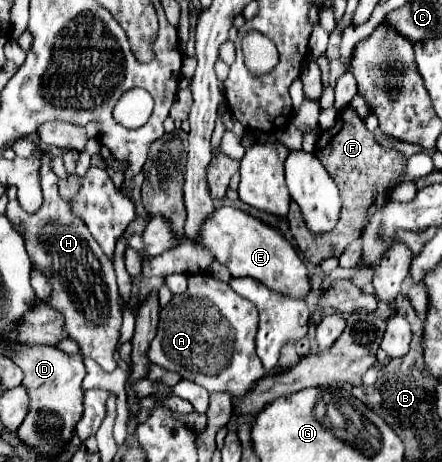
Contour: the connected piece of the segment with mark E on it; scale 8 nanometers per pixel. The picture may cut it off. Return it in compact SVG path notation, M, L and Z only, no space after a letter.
M221 206L215 210L211 218L201 228L201 236L197 240L205 248L209 248L223 266L229 268L231 276L249 276L265 284L269 290L279 292L289 298L305 300L305 296L311 292L311 278L305 262L299 258L297 250L289 240L283 238L281 232L275 228L263 224L261 220L253 218L251 214L231 208L231 206Z

